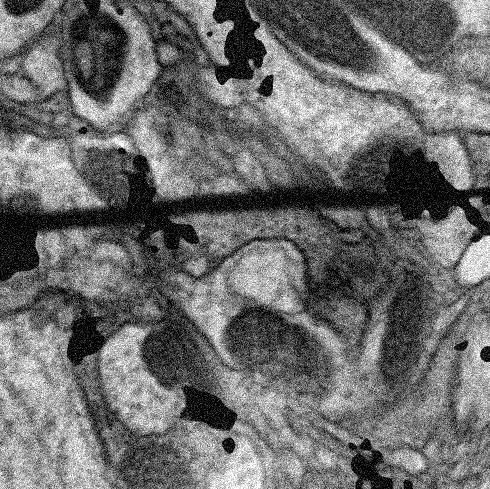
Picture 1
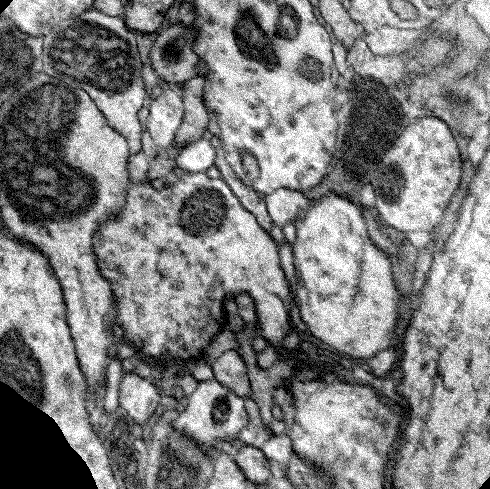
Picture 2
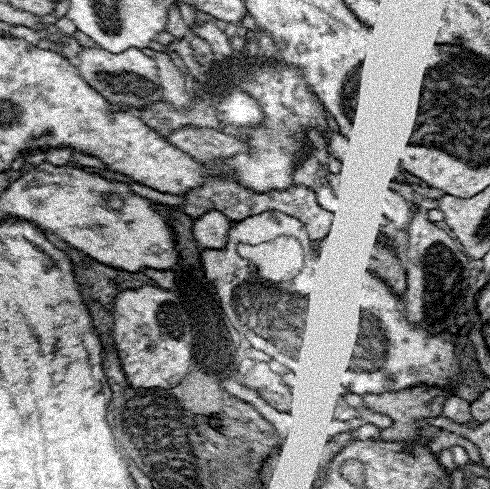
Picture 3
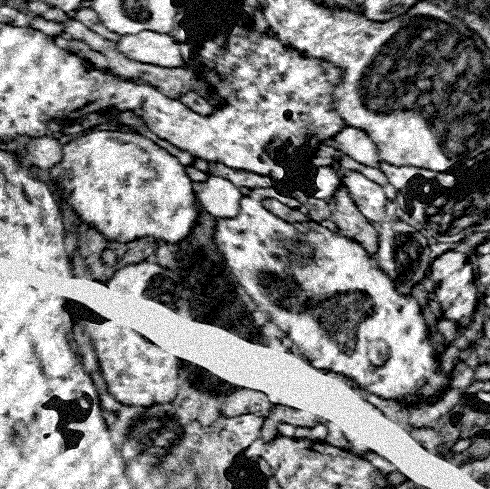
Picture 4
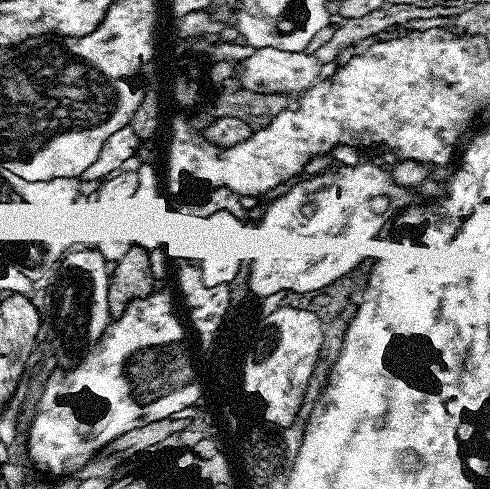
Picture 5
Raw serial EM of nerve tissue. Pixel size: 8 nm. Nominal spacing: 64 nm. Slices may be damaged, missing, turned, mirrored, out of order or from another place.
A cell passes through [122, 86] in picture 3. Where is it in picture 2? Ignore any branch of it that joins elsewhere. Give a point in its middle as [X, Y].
[229, 369]

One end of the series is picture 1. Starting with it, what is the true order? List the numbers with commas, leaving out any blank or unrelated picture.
1, 3, 5, 4, 2

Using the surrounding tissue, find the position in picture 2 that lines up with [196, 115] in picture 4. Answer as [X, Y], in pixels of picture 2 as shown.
[250, 291]

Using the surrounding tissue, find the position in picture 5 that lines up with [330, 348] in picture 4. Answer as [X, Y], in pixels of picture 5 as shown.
[167, 397]

